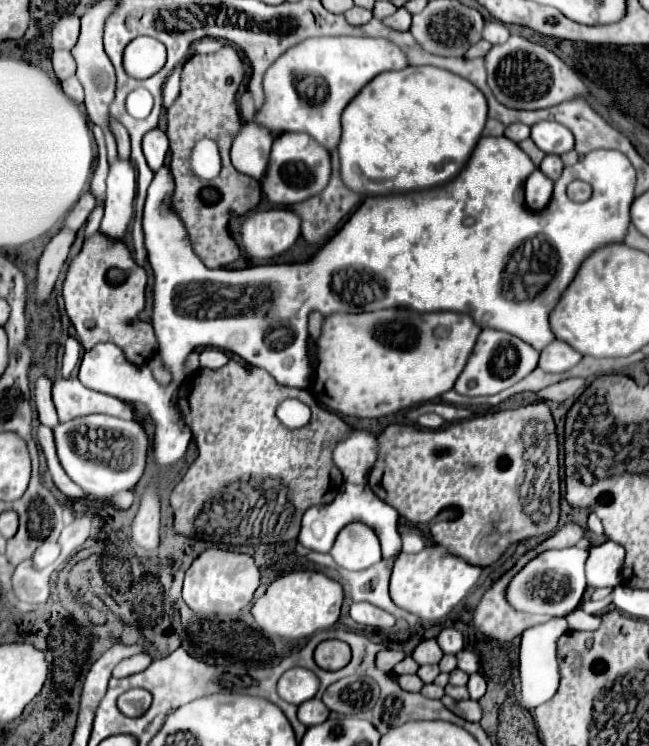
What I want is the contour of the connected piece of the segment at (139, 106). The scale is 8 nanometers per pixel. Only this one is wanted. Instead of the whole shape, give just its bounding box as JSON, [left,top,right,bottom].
[127,88,153,118]

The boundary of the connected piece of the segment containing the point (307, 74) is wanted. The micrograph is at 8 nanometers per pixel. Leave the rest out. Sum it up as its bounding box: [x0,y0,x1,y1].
[253,38,407,150]

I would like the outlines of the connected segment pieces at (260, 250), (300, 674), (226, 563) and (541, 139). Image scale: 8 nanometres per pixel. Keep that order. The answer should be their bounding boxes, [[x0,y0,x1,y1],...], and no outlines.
[[241,208,301,258],[277,668,319,704],[183,548,259,616],[531,120,573,154]]

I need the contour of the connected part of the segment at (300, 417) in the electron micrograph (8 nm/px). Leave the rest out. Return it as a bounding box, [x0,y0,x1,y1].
[277,400,309,428]

